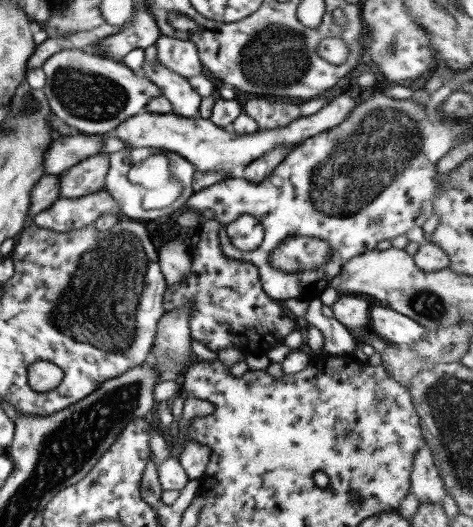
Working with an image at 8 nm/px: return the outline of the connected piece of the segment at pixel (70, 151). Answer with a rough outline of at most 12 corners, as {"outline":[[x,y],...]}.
{"outline":[[100,134],[58,136],[43,153],[46,175],[60,175],[102,153]]}

